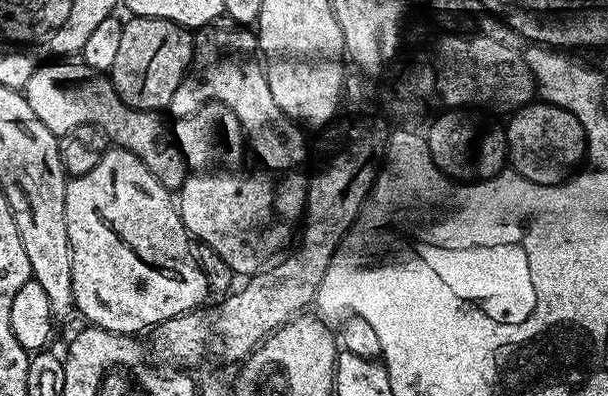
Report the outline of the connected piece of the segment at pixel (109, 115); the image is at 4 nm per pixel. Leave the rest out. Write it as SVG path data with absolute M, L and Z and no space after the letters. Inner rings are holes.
M46 61L25 80L23 94L27 105L35 109L35 117L39 117L39 121L43 121L43 125L47 125L47 129L51 129L51 133L58 137L75 129L75 125L80 123L96 123L120 150L135 153L135 157L142 159L166 187L180 188L187 179L185 167L161 152L161 139L157 136L161 131L157 124L158 116L151 111L128 107L104 74L92 71L80 61L69 62L73 61Z

